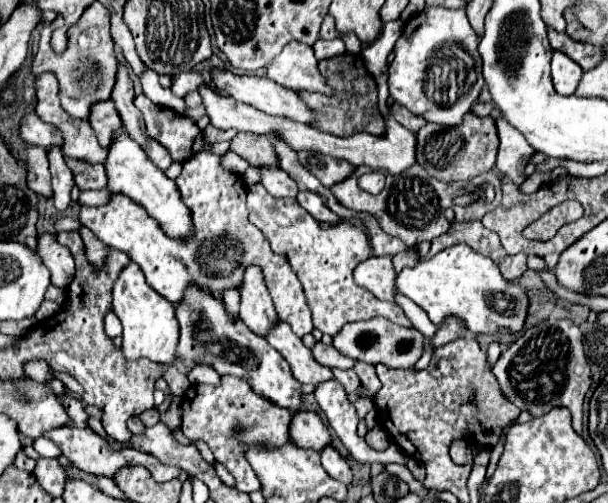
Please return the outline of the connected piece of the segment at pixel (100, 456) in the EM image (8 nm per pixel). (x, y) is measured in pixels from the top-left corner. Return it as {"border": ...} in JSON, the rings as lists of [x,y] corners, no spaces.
{"border":[[[66,393],[66,397],[60,397],[66,411],[70,411],[70,419],[74,419],[74,427],[62,427],[62,429],[54,429],[54,431],[48,431],[46,437],[52,439],[60,449],[62,453],[84,473],[90,473],[90,475],[96,475],[96,477],[110,477],[114,479],[114,475],[122,469],[122,467],[128,467],[128,465],[142,465],[150,471],[152,479],[156,483],[166,483],[166,481],[172,481],[172,479],[178,479],[182,469],[180,467],[170,467],[170,465],[164,465],[160,463],[158,459],[154,459],[152,455],[146,455],[146,453],[140,453],[140,451],[134,451],[134,449],[114,449],[108,445],[108,441],[104,441],[100,435],[96,435],[90,427],[88,427],[88,415],[82,407],[82,403],[78,399],[74,399],[70,393]]]}

